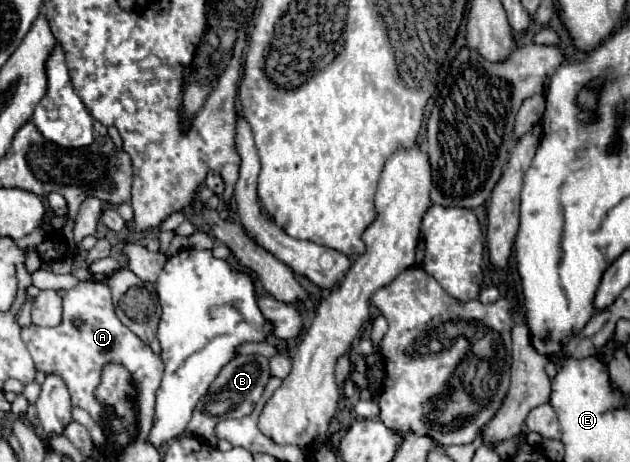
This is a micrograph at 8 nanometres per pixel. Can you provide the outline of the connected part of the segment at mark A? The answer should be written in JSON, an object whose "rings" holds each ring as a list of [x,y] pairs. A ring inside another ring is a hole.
{"rings":[[[80,282],[64,296],[64,314],[62,322],[54,328],[40,328],[28,326],[22,328],[22,338],[32,354],[32,360],[38,370],[44,374],[58,372],[72,396],[72,406],[84,408],[102,428],[106,422],[104,408],[94,398],[94,388],[100,382],[100,368],[104,362],[120,362],[124,364],[138,388],[136,396],[136,412],[138,412],[138,440],[146,440],[148,430],[152,426],[152,406],[154,406],[154,392],[160,382],[160,374],[164,370],[162,358],[152,352],[136,334],[132,334],[116,316],[112,306],[112,296],[108,286],[102,282]],[[74,318],[82,320],[82,326],[76,328],[72,324]]]}

